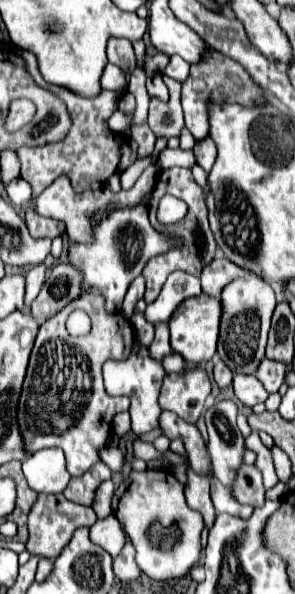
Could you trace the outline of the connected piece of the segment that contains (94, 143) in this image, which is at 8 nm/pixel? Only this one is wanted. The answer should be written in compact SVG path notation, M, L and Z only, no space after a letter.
M16 49L16 55L24 59L26 71L34 77L34 81L42 89L52 91L58 99L64 101L64 105L68 107L70 119L72 119L72 127L70 127L70 131L66 133L66 137L62 141L48 143L48 145L42 145L42 147L26 147L24 145L24 147L18 149L18 157L20 157L20 163L22 163L20 177L26 179L32 185L34 197L38 193L42 193L42 189L46 189L60 175L66 175L68 179L74 179L76 191L86 191L86 189L92 189L94 191L94 189L104 187L104 183L108 181L108 177L118 167L122 137L116 135L116 133L112 133L112 131L106 133L102 129L102 123L116 111L116 103L118 103L118 97L120 95L114 93L114 91L102 91L100 97L96 97L94 101L86 101L82 97L74 97L74 93L70 93L68 89L58 87L58 85L50 85L50 83L42 81L32 53L28 53L24 49Z

